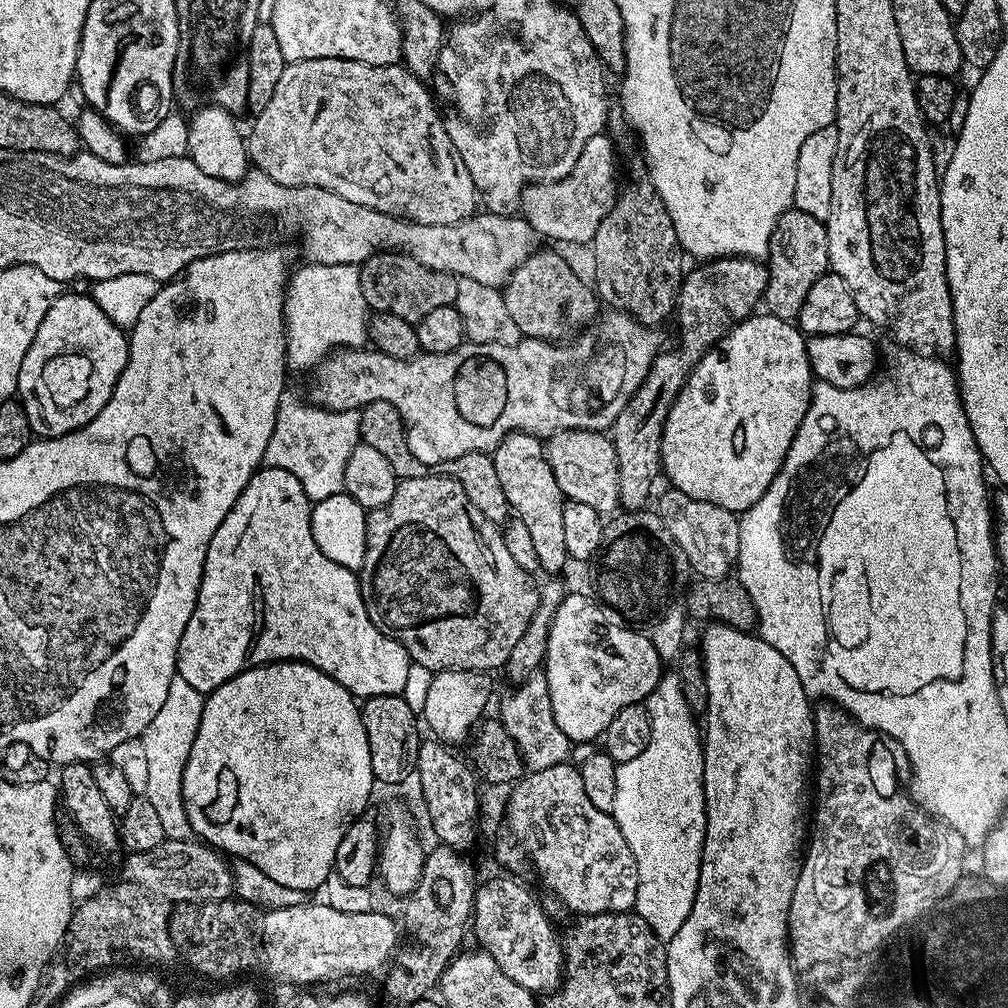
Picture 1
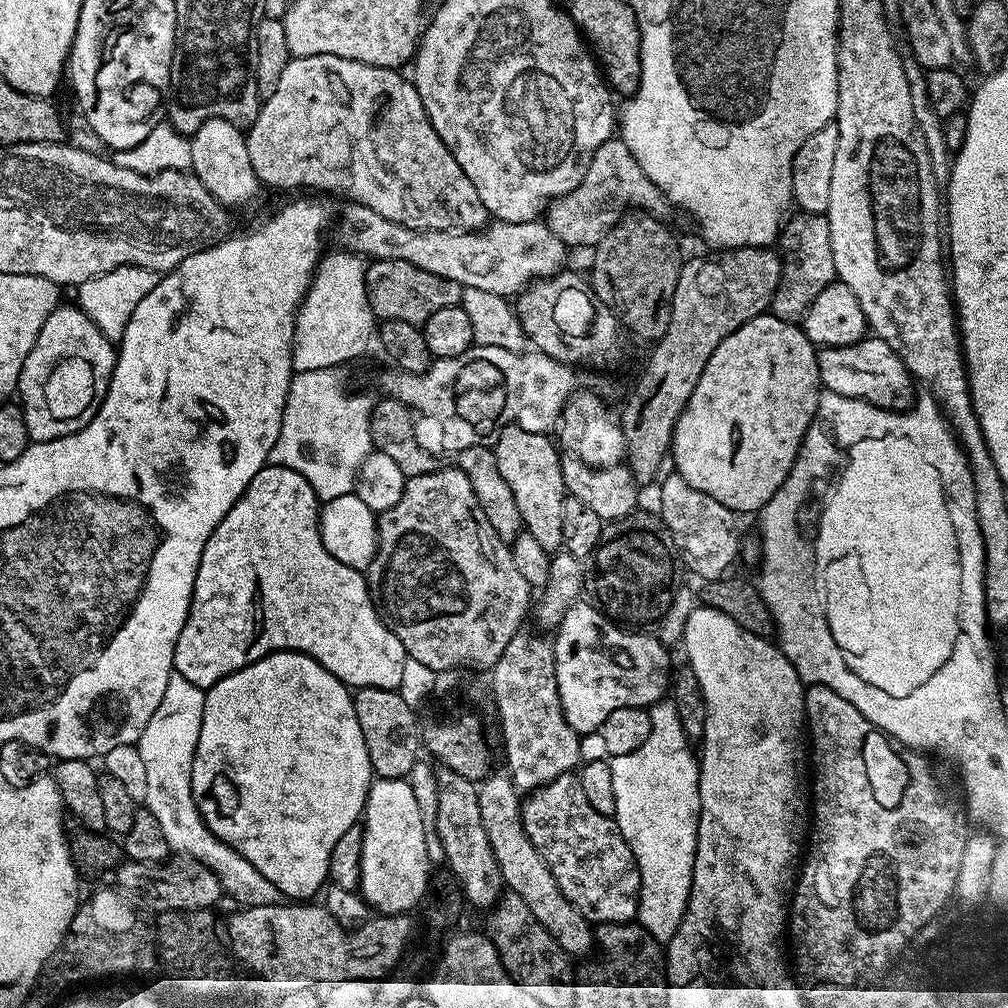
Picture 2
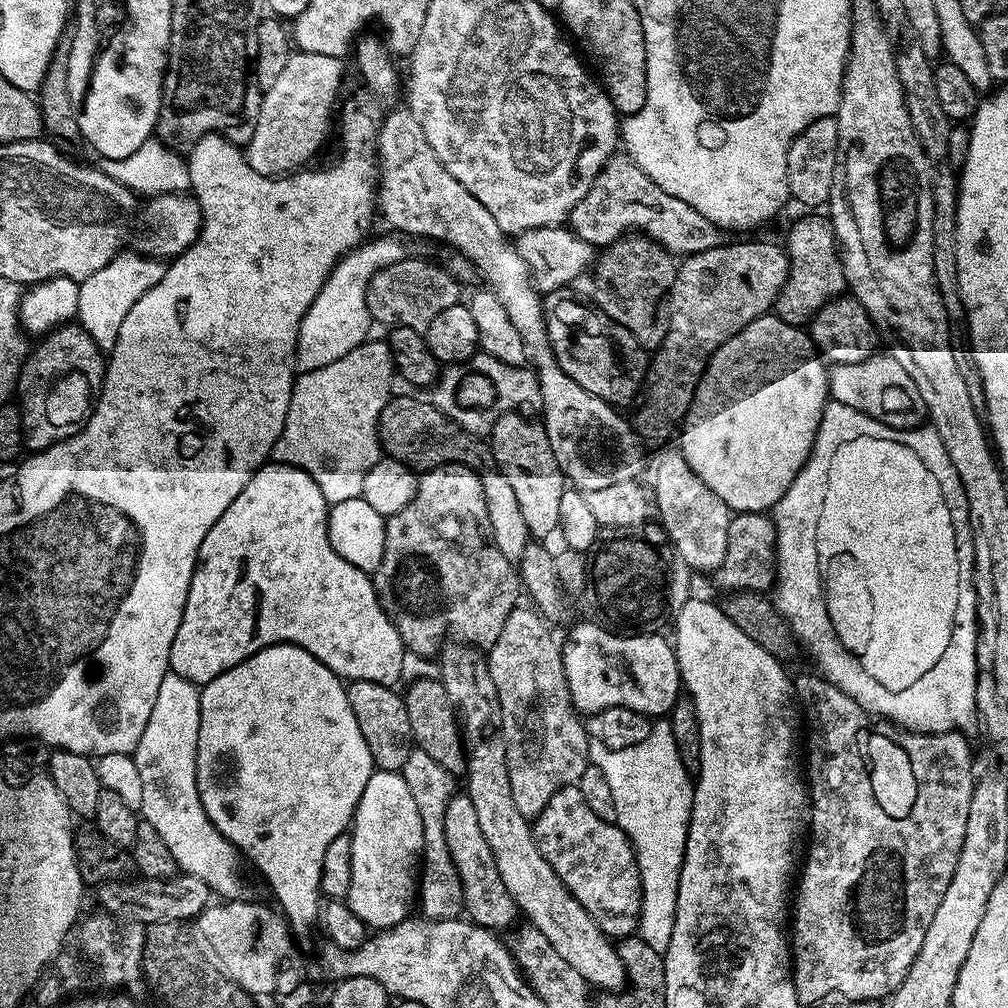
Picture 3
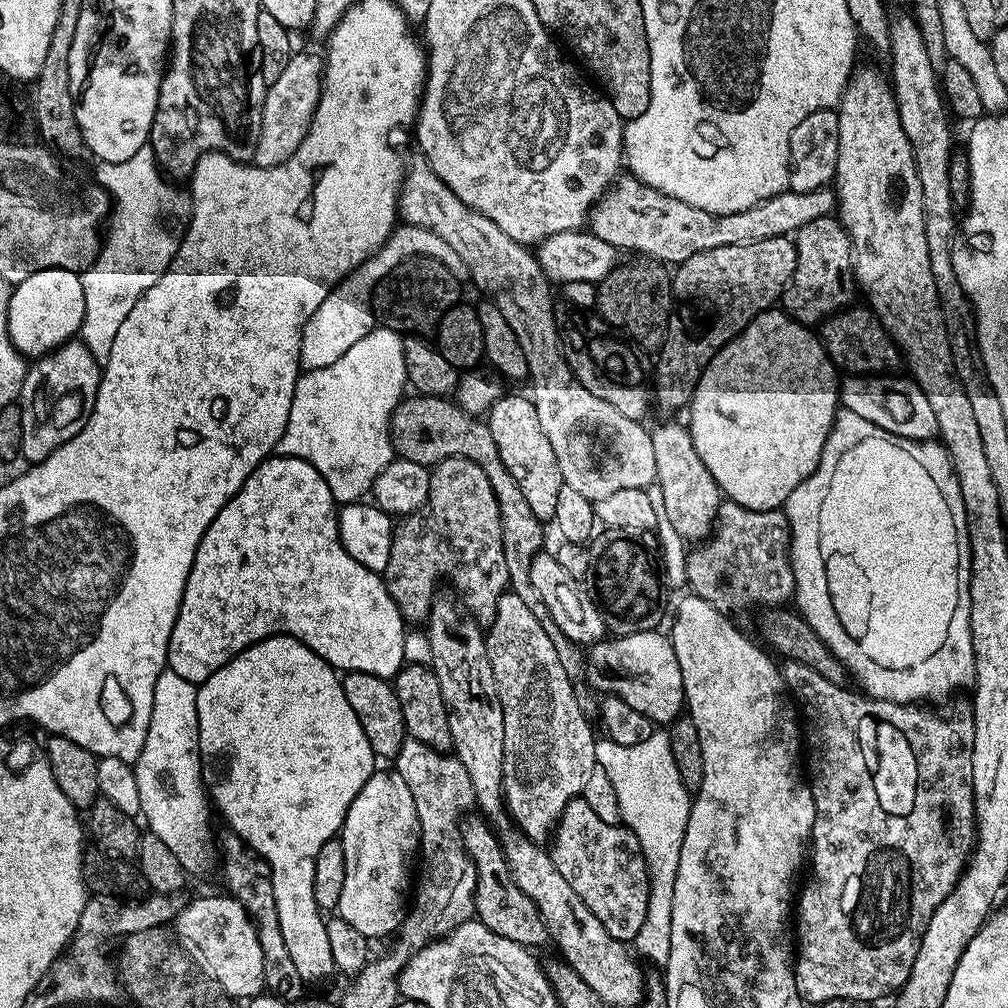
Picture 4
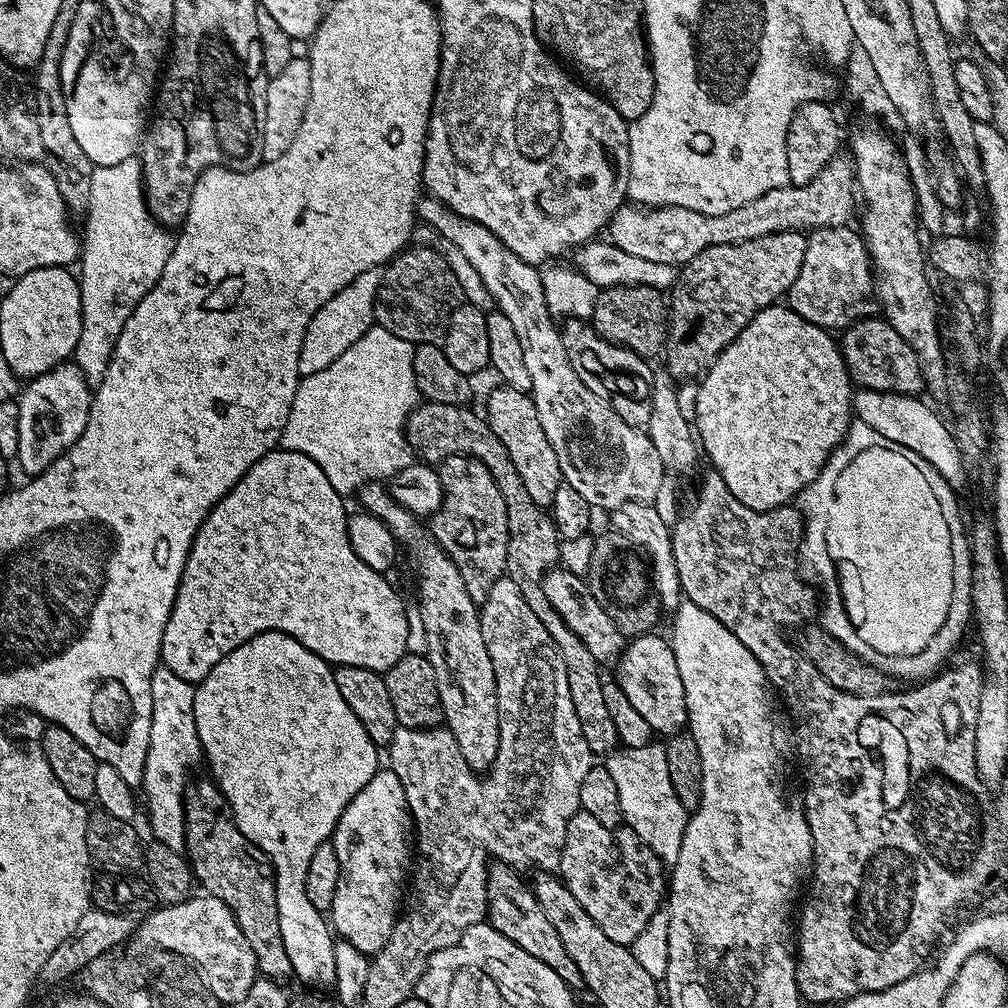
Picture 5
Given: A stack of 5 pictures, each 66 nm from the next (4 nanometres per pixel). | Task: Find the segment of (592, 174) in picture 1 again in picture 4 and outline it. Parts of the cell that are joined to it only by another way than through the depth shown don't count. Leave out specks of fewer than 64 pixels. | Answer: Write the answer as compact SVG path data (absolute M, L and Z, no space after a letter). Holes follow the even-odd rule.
M624 174L609 187L608 191L597 200L591 212L588 213L587 227L595 236L602 238L602 242L610 242L617 250L628 254L639 254L649 260L658 260L665 266L675 266L686 262L694 254L702 250L714 250L714 246L742 246L750 242L762 242L762 238L791 237L806 222L814 222L814 218L833 215L837 207L835 191L831 187L819 188L813 192L793 192L785 190L762 201L755 208L748 208L738 214L710 214L706 210L698 210L678 198L670 198L658 190L654 190L641 182L638 177Z

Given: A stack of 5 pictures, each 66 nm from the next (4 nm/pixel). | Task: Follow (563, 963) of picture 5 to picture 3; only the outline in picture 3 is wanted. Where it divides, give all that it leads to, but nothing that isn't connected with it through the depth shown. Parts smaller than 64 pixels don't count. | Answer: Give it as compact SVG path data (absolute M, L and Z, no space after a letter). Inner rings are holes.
M453 795L452 801L446 806L444 829L450 858L454 858L454 866L458 870L458 876L462 882L463 911L466 913L467 919L480 928L511 929L517 923L518 909L510 890L506 890L506 885L502 882L502 874L498 874L494 853L490 851L490 845L486 843L486 837L483 836L482 830L478 826L474 802L470 802L468 795Z

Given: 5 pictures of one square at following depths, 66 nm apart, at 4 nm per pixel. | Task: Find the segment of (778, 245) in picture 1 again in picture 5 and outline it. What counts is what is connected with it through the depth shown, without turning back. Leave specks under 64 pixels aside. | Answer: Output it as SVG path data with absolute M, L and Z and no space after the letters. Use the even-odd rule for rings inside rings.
M841 226L813 228L807 237L806 258L802 258L798 278L794 278L794 286L788 291L787 307L806 318L806 322L829 330L843 330L856 320L875 317L878 312L876 281L863 235L852 226Z

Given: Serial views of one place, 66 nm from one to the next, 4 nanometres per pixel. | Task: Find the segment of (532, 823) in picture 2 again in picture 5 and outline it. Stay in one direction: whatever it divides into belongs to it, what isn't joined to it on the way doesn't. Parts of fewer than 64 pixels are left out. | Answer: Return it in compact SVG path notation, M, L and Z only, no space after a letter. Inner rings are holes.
M578 811L566 830L558 875L582 902L586 914L598 922L606 938L632 945L648 924L657 919L666 900L666 865L627 826L610 829L590 814Z

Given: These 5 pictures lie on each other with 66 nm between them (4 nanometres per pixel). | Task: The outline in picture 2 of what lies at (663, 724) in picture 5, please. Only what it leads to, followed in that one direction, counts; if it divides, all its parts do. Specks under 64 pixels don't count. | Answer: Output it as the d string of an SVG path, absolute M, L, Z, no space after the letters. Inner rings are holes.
M577 602L565 612L565 616L554 631L554 666L558 682L558 698L562 702L562 710L566 722L581 734L599 733L602 722L614 714L614 710L623 708L646 708L659 700L665 699L670 688L670 677L674 671L674 663L668 657L669 649L661 644L655 635L644 636L640 630L625 630L614 620L609 620L595 603Z

